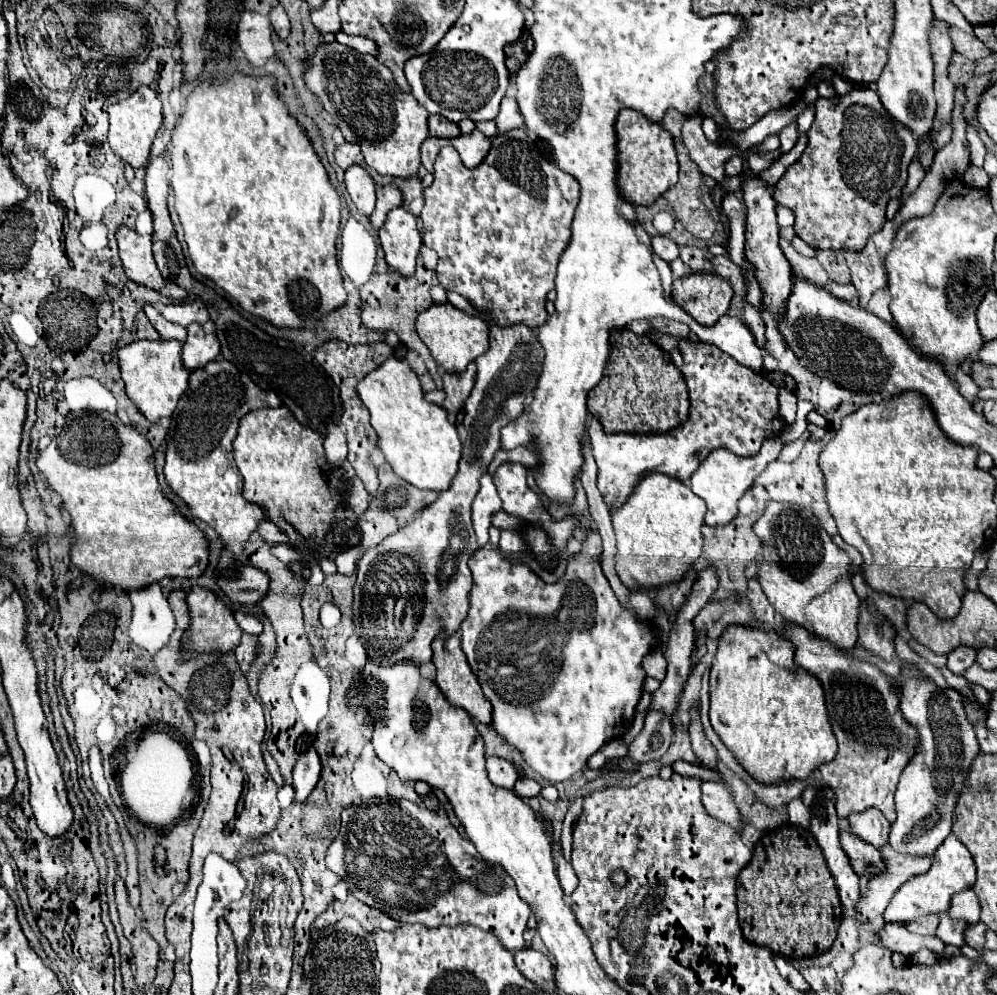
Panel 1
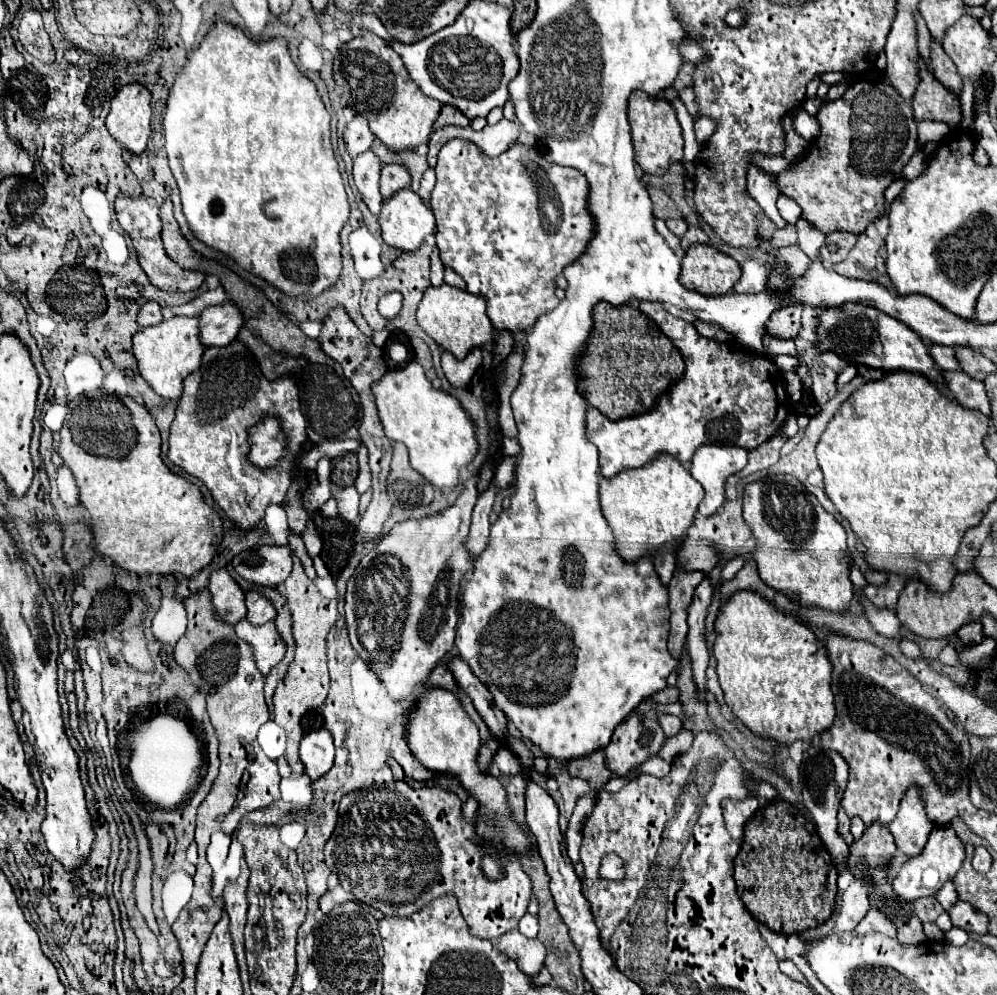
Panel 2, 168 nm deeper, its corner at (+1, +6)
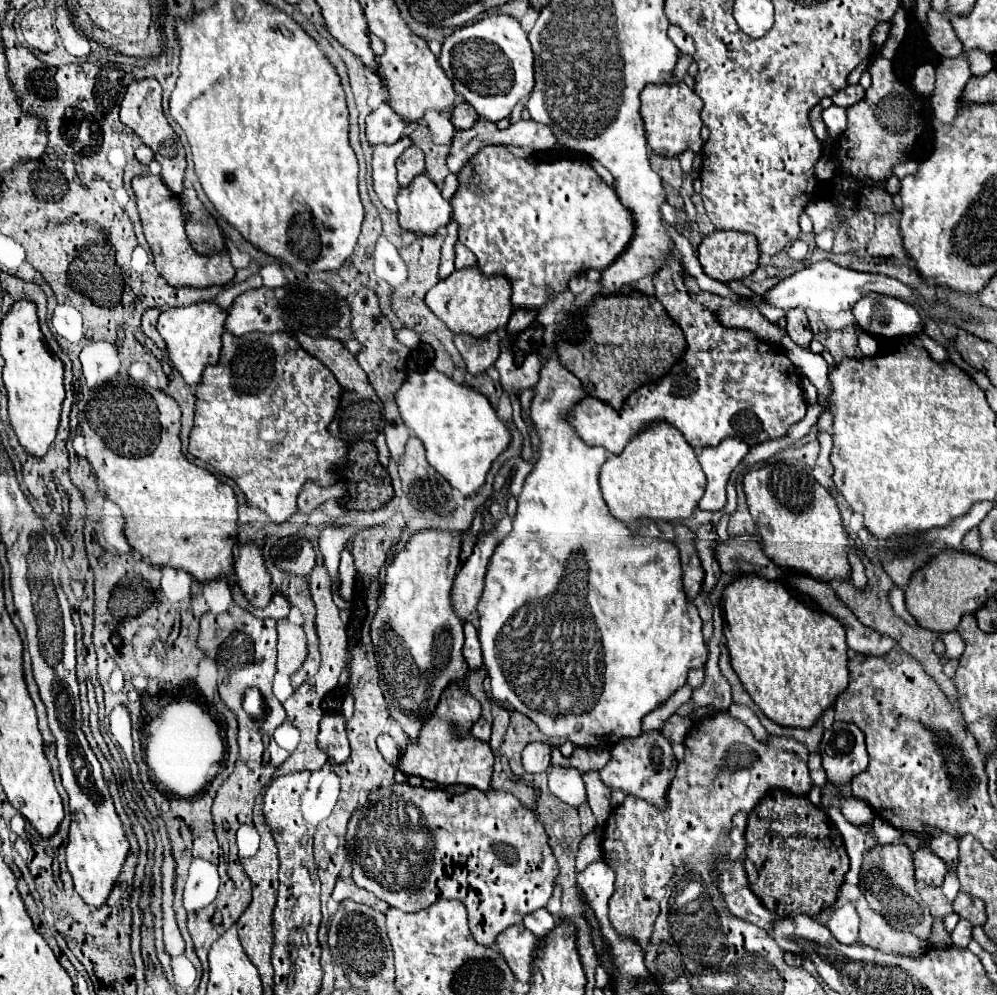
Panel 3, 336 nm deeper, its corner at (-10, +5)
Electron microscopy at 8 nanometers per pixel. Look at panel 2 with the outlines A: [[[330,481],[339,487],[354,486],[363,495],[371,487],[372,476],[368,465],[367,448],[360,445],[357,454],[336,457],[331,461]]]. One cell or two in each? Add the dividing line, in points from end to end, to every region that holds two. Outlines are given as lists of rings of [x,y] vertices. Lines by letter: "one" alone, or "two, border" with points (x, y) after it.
A: two, border (356, 454), (357, 474), (353, 481), (354, 485)

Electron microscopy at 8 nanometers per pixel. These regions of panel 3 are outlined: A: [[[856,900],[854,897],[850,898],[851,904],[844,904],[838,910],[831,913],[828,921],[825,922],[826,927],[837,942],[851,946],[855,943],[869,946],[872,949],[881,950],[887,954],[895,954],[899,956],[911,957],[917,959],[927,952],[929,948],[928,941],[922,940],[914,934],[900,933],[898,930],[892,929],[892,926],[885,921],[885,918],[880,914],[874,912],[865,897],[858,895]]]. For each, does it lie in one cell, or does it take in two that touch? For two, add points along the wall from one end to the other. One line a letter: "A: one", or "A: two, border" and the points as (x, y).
A: two, border (851, 903), (859, 918), (858, 941)

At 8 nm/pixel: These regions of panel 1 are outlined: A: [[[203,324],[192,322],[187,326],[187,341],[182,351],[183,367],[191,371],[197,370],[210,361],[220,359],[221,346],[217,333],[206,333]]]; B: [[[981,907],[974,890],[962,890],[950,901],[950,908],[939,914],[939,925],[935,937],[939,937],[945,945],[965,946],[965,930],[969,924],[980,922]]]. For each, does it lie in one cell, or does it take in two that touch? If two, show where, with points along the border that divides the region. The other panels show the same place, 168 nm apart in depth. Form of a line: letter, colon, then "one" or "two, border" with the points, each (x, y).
A: one
B: two, border (944, 912), (952, 918), (964, 920), (968, 924)

